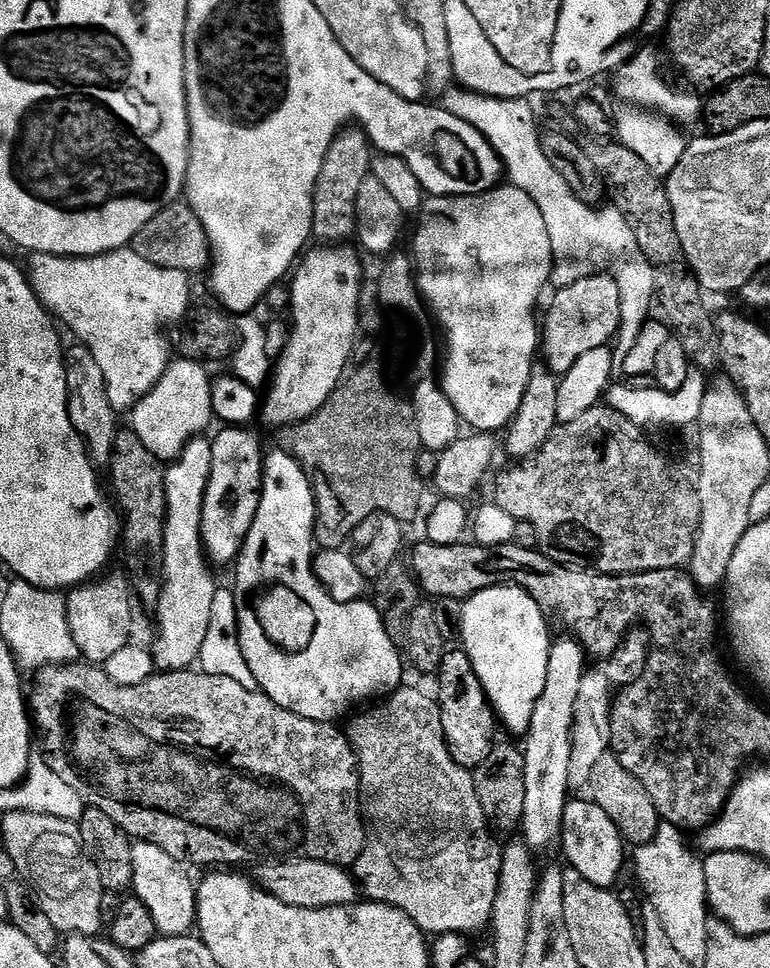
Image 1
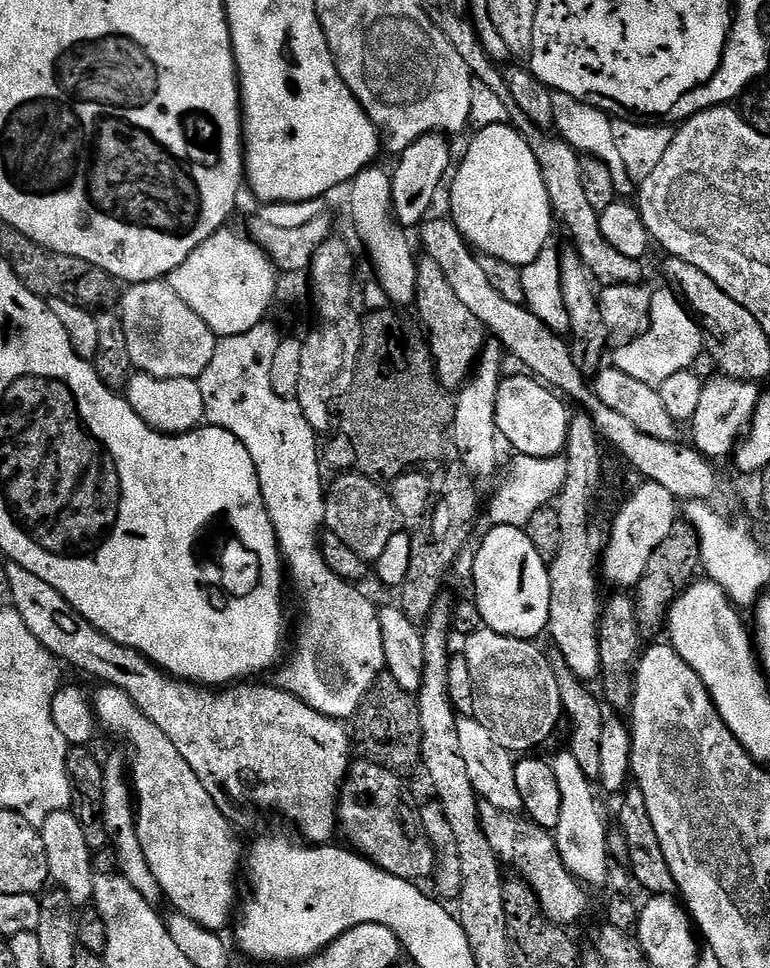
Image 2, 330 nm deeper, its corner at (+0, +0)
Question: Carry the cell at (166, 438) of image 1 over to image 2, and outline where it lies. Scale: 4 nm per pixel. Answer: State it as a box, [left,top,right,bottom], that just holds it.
[118,280,218,379]

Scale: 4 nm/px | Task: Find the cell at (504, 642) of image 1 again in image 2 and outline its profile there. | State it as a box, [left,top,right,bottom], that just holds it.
[470,526,550,641]

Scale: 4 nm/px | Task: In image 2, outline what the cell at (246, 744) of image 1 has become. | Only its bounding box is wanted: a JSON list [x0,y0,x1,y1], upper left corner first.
[339,758,436,882]

